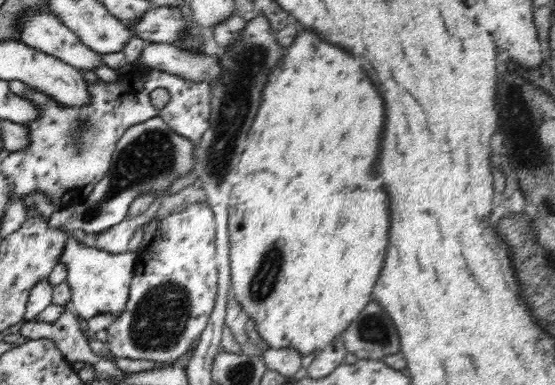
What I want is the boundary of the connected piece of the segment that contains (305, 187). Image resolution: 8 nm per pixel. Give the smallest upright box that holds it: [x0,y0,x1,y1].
[226,30,390,358]

